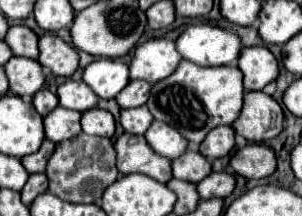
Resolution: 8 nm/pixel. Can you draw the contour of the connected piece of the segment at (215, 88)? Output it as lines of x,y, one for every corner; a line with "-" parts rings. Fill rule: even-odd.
182,60
174,74
152,86
152,96
146,102
146,106
150,108
156,120
162,120
178,128
178,132
186,140
200,144
212,128
232,124
240,116
242,96
244,86
242,86
242,72
238,66
204,68

